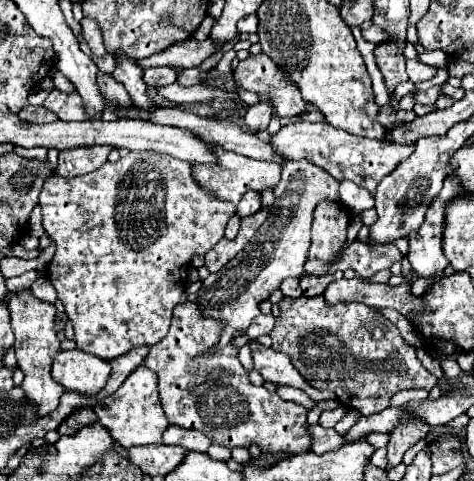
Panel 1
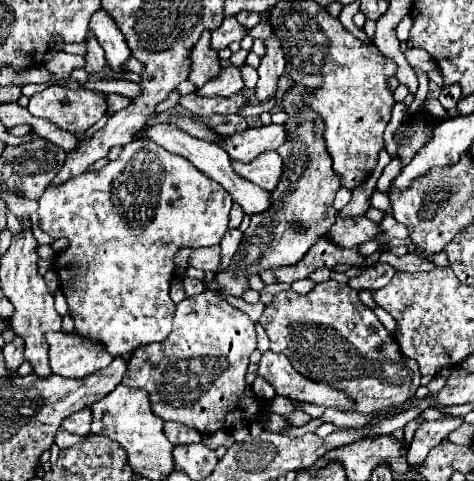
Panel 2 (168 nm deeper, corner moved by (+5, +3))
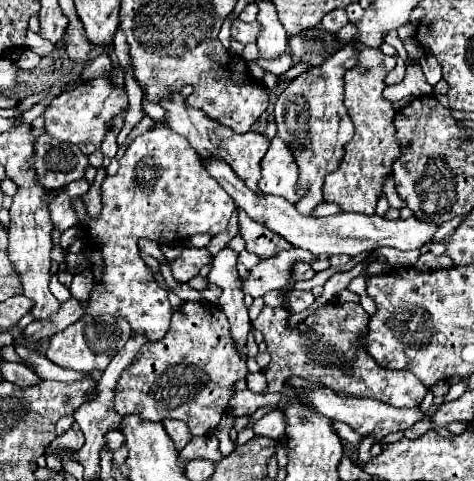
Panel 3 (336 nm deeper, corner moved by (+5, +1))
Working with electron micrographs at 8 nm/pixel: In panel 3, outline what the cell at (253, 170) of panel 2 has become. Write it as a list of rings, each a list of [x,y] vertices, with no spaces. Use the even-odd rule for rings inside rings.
[[[275,136],[269,144],[269,150],[261,162],[261,168],[263,168],[263,178],[259,180],[259,188],[261,192],[265,194],[275,194],[275,196],[283,196],[285,200],[289,200],[291,204],[297,204],[303,196],[305,196],[305,188],[303,192],[297,192],[297,186],[299,186],[299,168],[295,164],[295,158],[293,158],[293,152],[291,148],[279,138]]]

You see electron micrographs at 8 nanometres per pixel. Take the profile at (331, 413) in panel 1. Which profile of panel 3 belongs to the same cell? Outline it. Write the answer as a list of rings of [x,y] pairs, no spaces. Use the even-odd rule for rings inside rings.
[[[273,410],[265,414],[261,420],[255,420],[251,428],[257,436],[267,436],[273,440],[283,438],[285,436],[285,416],[281,410]]]

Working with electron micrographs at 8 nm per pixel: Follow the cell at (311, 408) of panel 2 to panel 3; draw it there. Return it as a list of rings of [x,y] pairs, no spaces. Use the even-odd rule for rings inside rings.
[[[333,422],[333,428],[335,428],[335,432],[343,438],[343,440],[347,440],[351,446],[359,446],[359,442],[361,442],[361,434],[357,434],[353,428],[349,428],[347,424],[343,424],[343,422]]]

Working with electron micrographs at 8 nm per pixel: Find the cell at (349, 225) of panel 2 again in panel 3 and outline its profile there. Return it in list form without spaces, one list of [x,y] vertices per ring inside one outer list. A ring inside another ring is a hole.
[[[205,160],[207,172],[223,186],[223,190],[235,200],[235,206],[245,210],[253,220],[265,220],[267,228],[285,238],[289,244],[297,248],[305,248],[315,256],[333,256],[333,254],[347,254],[347,256],[357,256],[361,252],[371,252],[381,246],[391,246],[397,250],[417,250],[425,244],[429,244],[437,232],[437,224],[429,224],[423,220],[413,218],[399,218],[399,220],[387,220],[377,214],[367,216],[367,214],[355,214],[355,212],[339,212],[333,216],[325,218],[313,218],[313,216],[303,216],[295,210],[293,204],[289,204],[281,196],[269,196],[269,194],[255,194],[251,192],[243,180],[221,160]]]

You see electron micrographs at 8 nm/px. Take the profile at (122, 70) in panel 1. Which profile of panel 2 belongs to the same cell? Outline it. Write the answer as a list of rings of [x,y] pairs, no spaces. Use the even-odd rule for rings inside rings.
[[[97,10],[89,22],[89,28],[95,32],[97,42],[105,50],[105,58],[107,58],[109,68],[117,74],[127,72],[123,66],[129,60],[131,50],[123,38],[121,30],[117,30],[117,24],[109,18],[109,14],[105,14],[105,10]]]

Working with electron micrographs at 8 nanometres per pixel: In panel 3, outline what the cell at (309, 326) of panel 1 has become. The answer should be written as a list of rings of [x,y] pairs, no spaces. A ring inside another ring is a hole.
[[[323,304],[313,316],[309,316],[297,328],[287,328],[289,312],[277,306],[265,306],[261,314],[253,320],[255,330],[261,330],[271,354],[271,364],[267,368],[267,392],[279,392],[285,378],[299,376],[313,384],[323,384],[335,392],[347,392],[357,398],[375,398],[395,408],[415,408],[423,402],[429,392],[427,386],[417,380],[411,372],[385,372],[377,368],[377,362],[357,346],[359,332],[367,332],[369,314],[361,304]]]

